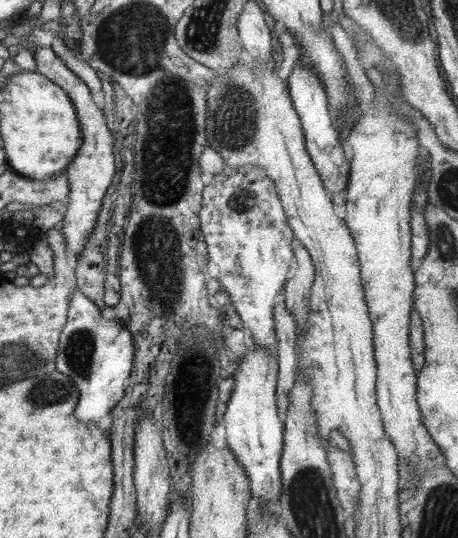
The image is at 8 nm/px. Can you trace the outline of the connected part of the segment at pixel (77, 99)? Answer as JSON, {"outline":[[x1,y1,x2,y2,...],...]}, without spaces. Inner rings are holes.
{"outline":[[19,37,19,39,21,47,29,48,29,51,33,53,33,58,37,64,35,72,61,87,61,90,68,94,69,99,73,102,73,107,77,111,82,142,77,153,65,169,64,184,69,196,67,196,68,201,63,209,62,232,67,245,70,245,71,251,78,258,87,236,90,236,93,227,95,227,95,219,99,215,101,199,103,199,107,187,113,183,113,175,115,175,114,138,107,125,106,117,93,102,89,87,71,69,67,68,67,65,59,58,59,55,49,45,38,45,25,40,24,37]]}

